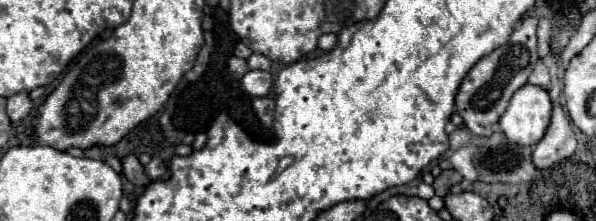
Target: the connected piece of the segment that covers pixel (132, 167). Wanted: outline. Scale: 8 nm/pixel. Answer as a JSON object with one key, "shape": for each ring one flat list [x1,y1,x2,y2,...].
{"shape":[[129,154,125,158,121,158,121,166,123,166,123,176,135,184,135,186,147,186,149,184,149,178,145,178,145,172,143,172,143,166,141,162,137,160,137,156]]}

